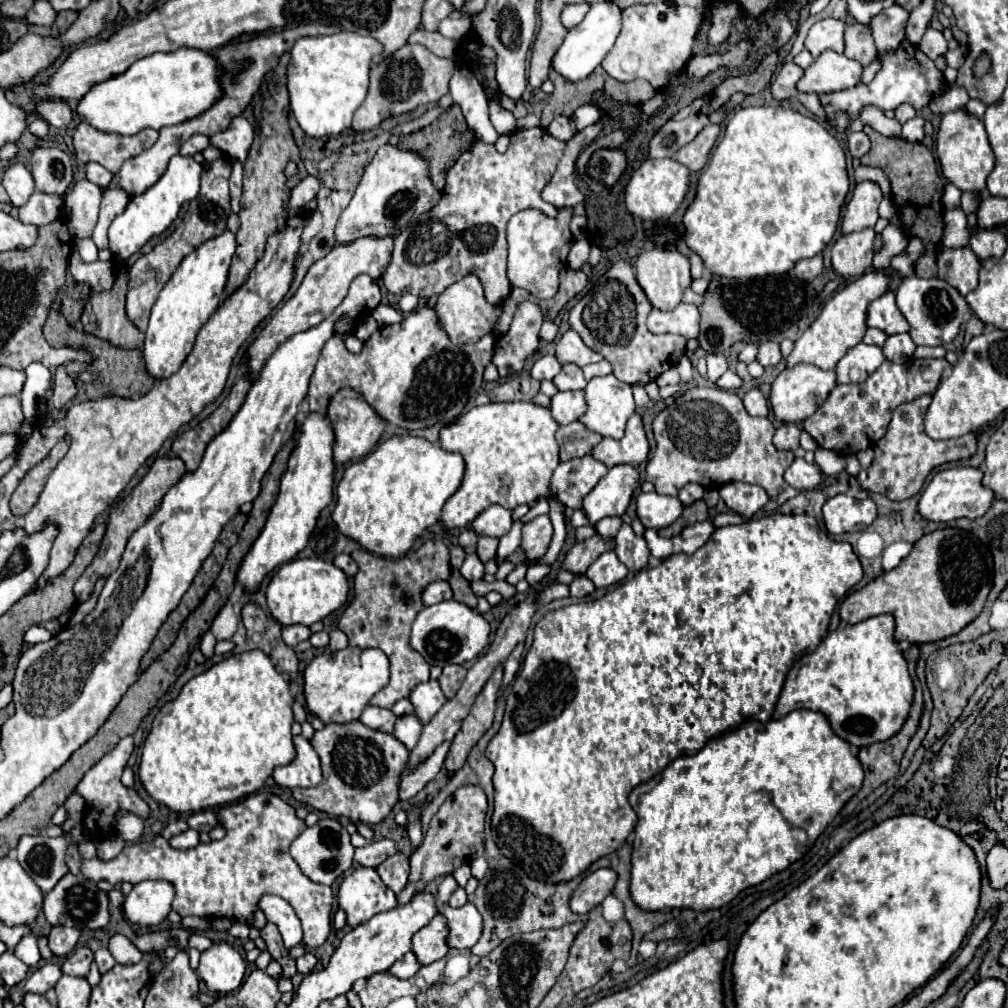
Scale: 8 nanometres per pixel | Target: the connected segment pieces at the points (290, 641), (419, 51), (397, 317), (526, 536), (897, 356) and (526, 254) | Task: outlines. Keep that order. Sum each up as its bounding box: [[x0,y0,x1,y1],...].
[[282,624,310,646],[352,44,452,132],[372,304,402,326],[522,516,552,560],[882,332,916,362],[508,208,574,298]]

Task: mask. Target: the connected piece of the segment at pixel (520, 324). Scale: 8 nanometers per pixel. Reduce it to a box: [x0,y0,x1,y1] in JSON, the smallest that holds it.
[492,302,542,378]

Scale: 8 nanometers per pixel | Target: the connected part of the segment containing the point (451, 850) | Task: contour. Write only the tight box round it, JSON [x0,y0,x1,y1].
[398,786,488,904]

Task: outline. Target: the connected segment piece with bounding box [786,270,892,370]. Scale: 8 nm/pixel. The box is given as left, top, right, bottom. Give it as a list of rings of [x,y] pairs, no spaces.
[[[870,270],[864,272],[860,278],[854,278],[852,282],[848,280],[842,290],[838,290],[822,308],[820,316],[810,324],[810,328],[796,340],[796,346],[792,354],[786,358],[788,366],[794,366],[798,362],[814,364],[824,370],[836,368],[838,360],[844,356],[844,352],[858,342],[862,342],[864,332],[866,332],[866,318],[868,318],[868,306],[886,290],[890,288],[892,276],[886,270]]]

